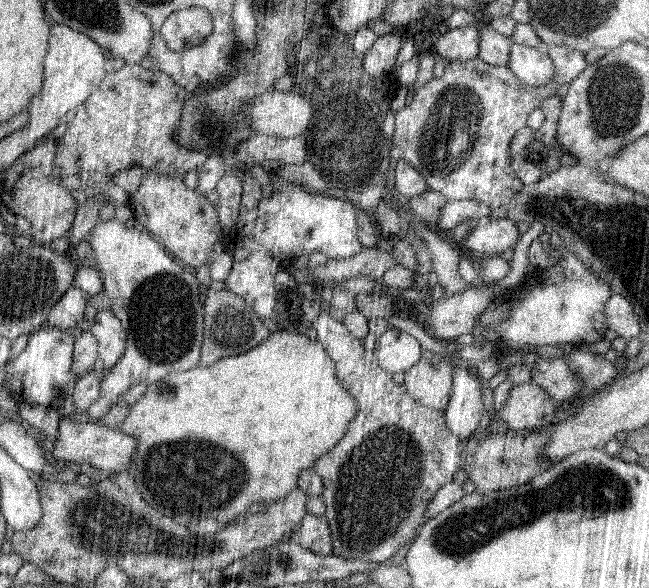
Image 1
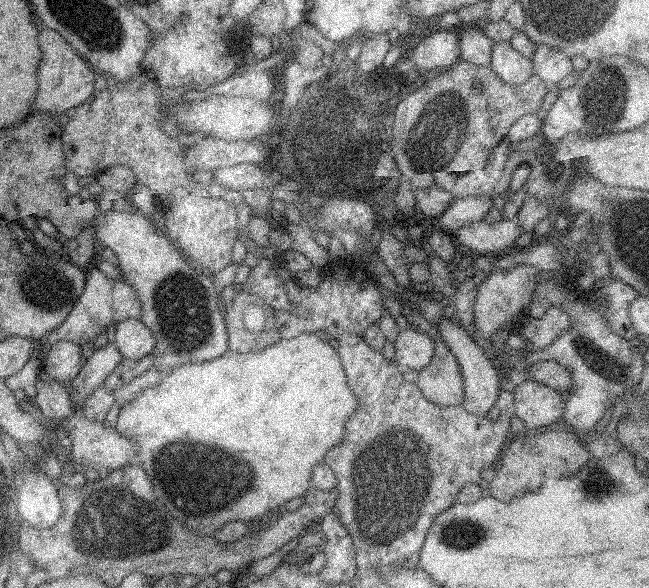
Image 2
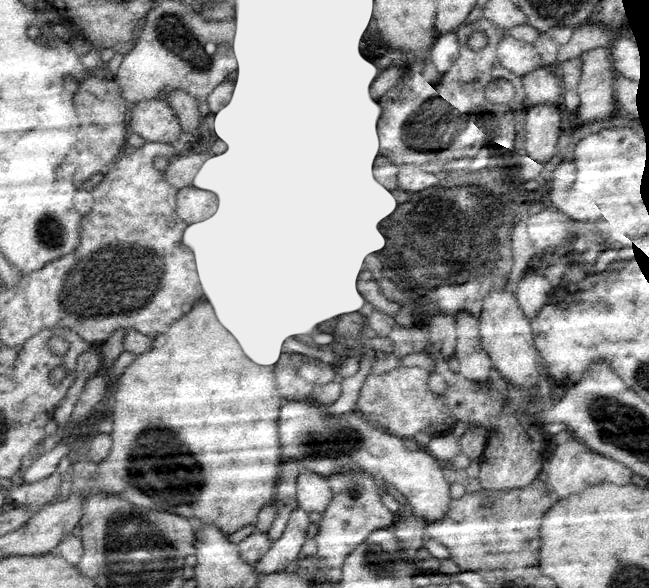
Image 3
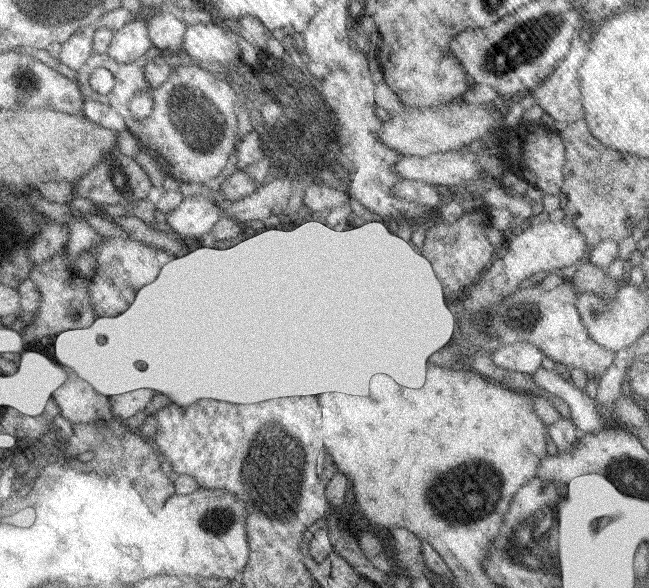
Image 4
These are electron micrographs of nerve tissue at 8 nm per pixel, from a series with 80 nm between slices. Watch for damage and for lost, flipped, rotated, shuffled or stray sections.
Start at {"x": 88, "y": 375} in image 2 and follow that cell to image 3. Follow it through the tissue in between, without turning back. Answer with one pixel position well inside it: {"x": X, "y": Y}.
{"x": 284, "y": 551}

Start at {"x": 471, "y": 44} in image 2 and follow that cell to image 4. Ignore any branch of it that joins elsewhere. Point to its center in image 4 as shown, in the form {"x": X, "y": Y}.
{"x": 166, "y": 33}

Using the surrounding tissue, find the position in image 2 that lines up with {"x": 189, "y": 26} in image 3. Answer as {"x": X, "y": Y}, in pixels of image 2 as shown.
{"x": 620, "y": 350}

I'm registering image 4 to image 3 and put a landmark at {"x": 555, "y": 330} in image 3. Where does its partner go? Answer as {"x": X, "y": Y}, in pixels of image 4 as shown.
{"x": 424, "y": 81}

